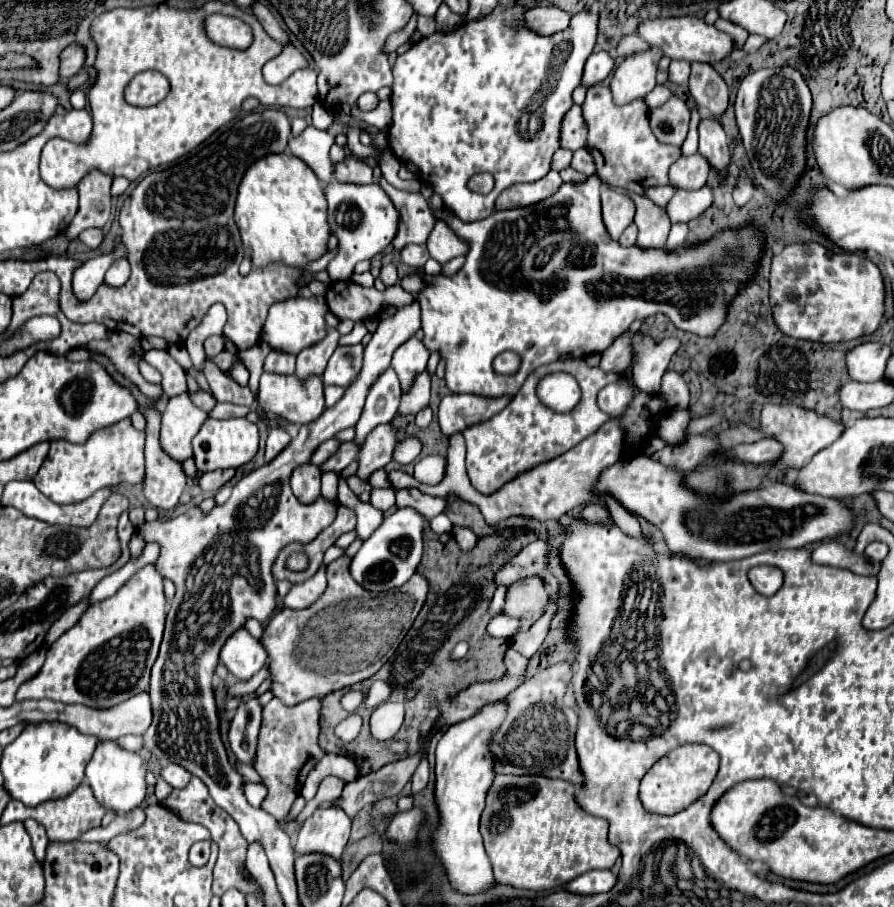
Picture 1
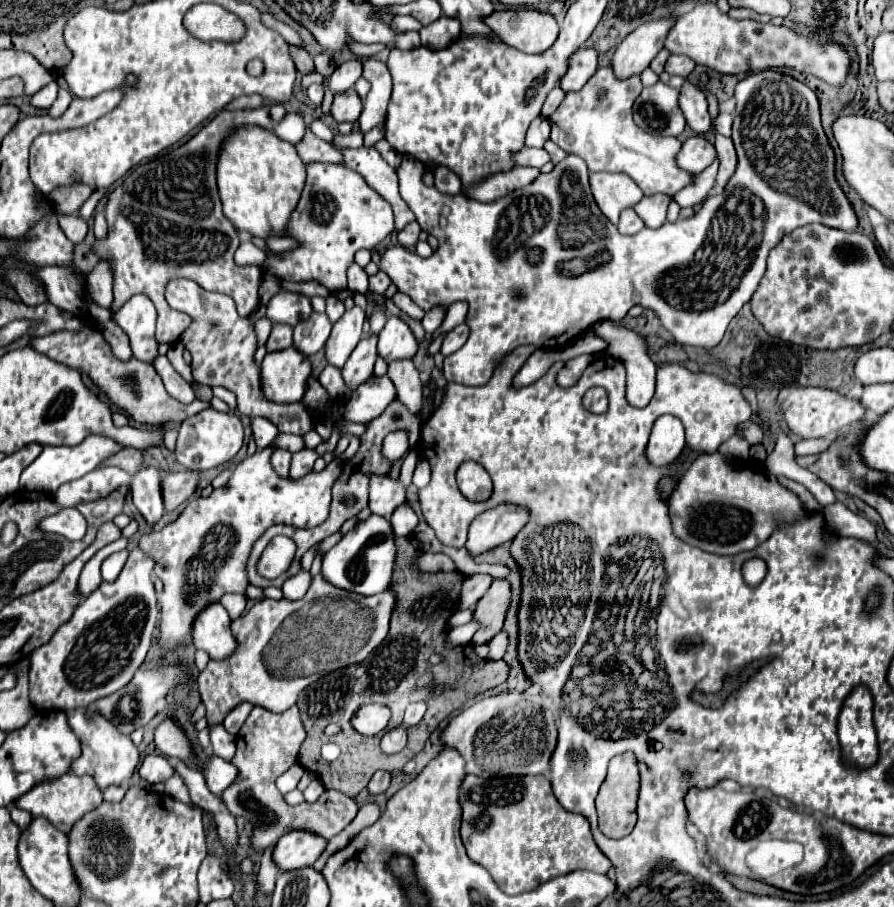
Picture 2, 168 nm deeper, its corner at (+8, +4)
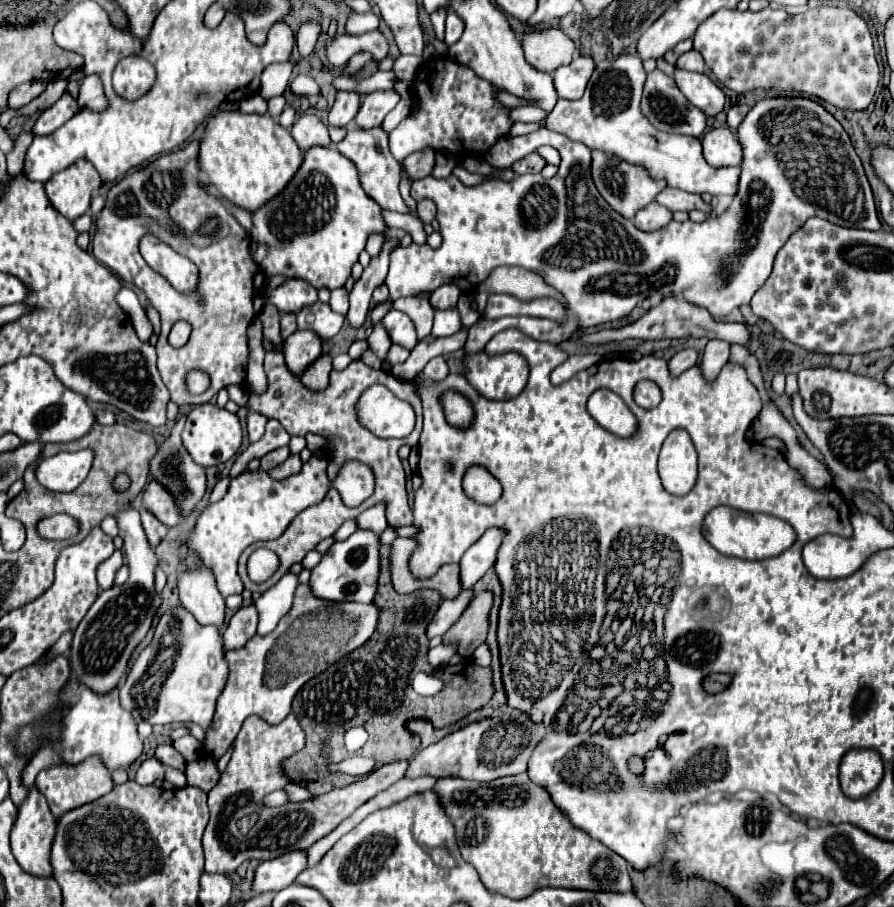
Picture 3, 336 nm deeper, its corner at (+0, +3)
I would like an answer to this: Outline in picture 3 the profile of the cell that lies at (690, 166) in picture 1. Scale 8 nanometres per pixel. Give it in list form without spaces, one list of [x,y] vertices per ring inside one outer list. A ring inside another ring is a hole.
[[[713,128],[701,138],[705,160],[715,166],[739,166],[741,164],[741,146],[735,140],[729,128]]]

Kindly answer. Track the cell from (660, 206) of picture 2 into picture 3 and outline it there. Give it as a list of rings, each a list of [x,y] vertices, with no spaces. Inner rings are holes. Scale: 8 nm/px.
[[[665,188],[663,192],[659,192],[655,202],[669,208],[671,212],[677,212],[677,210],[691,212],[695,208],[697,210],[709,210],[711,208],[709,204],[703,204],[701,196],[695,196],[695,194],[689,194],[689,192],[683,192],[683,190],[675,190],[675,188]]]

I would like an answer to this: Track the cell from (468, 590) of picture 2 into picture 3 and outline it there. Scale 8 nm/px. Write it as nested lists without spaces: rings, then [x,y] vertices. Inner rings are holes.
[[[461,590],[461,594],[453,600],[443,600],[439,610],[433,616],[433,622],[427,628],[427,636],[435,638],[439,634],[445,634],[461,616],[461,612],[465,612],[465,606],[469,606],[469,602],[473,600],[475,590]]]

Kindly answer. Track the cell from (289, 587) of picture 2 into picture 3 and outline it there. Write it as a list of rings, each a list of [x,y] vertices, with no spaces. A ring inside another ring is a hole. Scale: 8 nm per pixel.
[[[287,574],[283,576],[277,586],[269,588],[255,604],[259,610],[259,634],[269,634],[277,622],[291,610],[293,606],[293,596],[295,596],[295,588],[297,588],[297,576],[295,574]]]

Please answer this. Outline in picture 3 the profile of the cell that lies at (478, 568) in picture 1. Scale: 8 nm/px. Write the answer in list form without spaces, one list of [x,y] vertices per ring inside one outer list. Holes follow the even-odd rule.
[[[385,544],[381,548],[381,576],[375,596],[375,604],[381,610],[379,632],[365,646],[341,658],[319,676],[311,678],[293,700],[293,712],[297,714],[307,734],[307,744],[299,754],[291,756],[285,762],[285,768],[291,782],[309,788],[309,792],[315,796],[359,780],[355,776],[329,770],[329,764],[333,762],[333,740],[335,744],[341,742],[339,738],[345,728],[363,726],[369,732],[369,742],[359,750],[359,754],[375,756],[375,768],[379,768],[389,762],[411,760],[413,754],[419,750],[421,738],[407,730],[409,720],[423,718],[429,720],[435,728],[443,728],[485,706],[495,692],[491,668],[487,670],[469,662],[461,662],[455,666],[445,666],[443,670],[435,670],[429,664],[429,638],[425,628],[429,626],[429,620],[433,620],[433,612],[441,604],[441,594],[437,590],[417,590],[411,594],[395,592],[389,574],[389,556],[391,546]],[[421,670],[433,672],[445,680],[445,690],[439,696],[425,698],[415,694],[411,680]],[[323,746],[329,746],[329,758],[321,758]]]

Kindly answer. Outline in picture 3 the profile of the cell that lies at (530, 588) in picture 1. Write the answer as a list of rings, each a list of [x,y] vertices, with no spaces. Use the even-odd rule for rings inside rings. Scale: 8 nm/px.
[[[479,592],[463,616],[451,626],[451,630],[443,636],[443,642],[459,642],[459,656],[473,656],[477,646],[481,646],[487,638],[489,630],[489,612],[493,608],[493,594]]]

